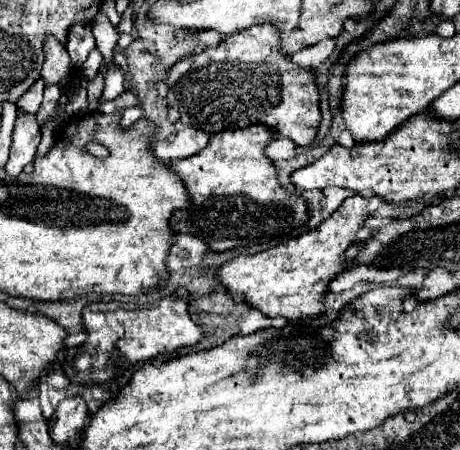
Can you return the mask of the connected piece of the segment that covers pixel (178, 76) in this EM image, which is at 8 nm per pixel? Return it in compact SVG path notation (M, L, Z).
M268 23L232 33L218 47L214 49L208 47L200 53L194 53L178 61L172 67L166 85L170 85L166 103L180 111L180 121L184 125L192 125L210 133L226 129L244 129L252 123L262 123L274 129L278 137L288 137L296 145L306 147L314 141L322 119L316 75L310 69L292 63L290 57L286 57L280 51L280 39L276 39L276 27L268 27Z

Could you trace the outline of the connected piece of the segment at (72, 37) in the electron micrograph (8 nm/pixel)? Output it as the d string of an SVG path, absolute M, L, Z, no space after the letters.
M76 23L70 27L66 49L70 51L70 59L72 59L74 69L82 67L82 63L88 59L88 55L94 47L96 47L96 43L94 43L94 35L92 35L90 25Z

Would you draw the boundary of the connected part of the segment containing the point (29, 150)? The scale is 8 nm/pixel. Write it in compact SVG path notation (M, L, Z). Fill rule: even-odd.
M20 113L16 117L16 125L14 125L10 159L4 167L8 171L8 175L18 177L22 173L24 165L34 161L38 143L40 143L40 127L36 123L36 117L30 113Z

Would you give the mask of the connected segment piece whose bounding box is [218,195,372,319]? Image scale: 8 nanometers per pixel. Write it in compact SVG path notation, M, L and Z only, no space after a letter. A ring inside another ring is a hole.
M350 195L342 203L342 207L338 207L318 229L268 251L256 255L240 255L222 265L218 279L228 289L228 293L246 295L248 303L268 317L320 317L324 315L324 295L328 291L328 285L336 275L352 265L348 249L358 243L356 233L370 215L372 213L368 211L368 199L362 195Z

